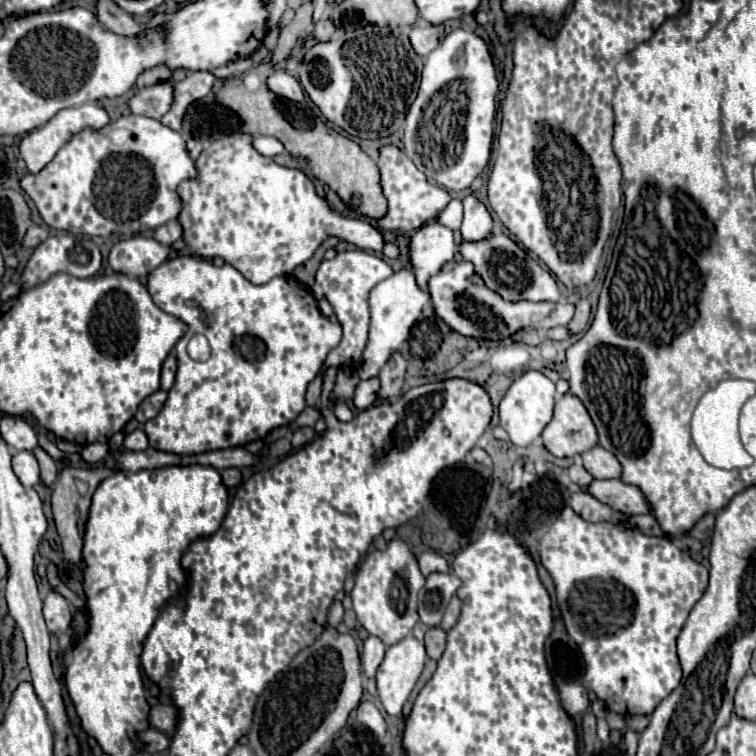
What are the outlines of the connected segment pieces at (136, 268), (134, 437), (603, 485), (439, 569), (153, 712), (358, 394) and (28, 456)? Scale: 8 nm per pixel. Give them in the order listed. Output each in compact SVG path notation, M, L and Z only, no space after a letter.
M130 237L118 241L110 249L108 263L114 271L134 277L144 277L164 263L170 255L170 247L158 243L154 237Z
M136 429L132 433L128 433L124 437L124 447L130 449L130 451L142 451L148 447L148 439L146 439L146 433L142 429Z
M606 479L606 481L592 481L588 487L588 493L592 493L602 503L610 505L612 509L624 513L624 515L650 515L652 507L642 495L642 491L634 485L626 485L620 479Z
M424 551L418 557L418 563L420 563L420 571L422 571L424 577L428 577L430 573L446 573L448 571L446 559L440 553L434 553L434 551Z
M156 705L150 709L148 721L150 721L150 727L164 733L172 733L176 725L176 709L172 705Z
M374 377L374 379L368 379L368 381L360 381L356 391L354 391L354 405L358 409L368 409L370 405L376 403L378 399L378 391L380 391L380 381Z
M18 451L12 457L12 469L24 487L34 487L40 481L38 461L32 451Z

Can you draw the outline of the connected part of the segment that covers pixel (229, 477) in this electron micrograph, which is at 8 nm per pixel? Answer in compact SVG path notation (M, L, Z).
M234 467L224 469L224 471L222 471L222 481L224 481L226 487L234 487L234 485L238 485L238 483L242 481L242 473L240 473L240 469L234 469Z

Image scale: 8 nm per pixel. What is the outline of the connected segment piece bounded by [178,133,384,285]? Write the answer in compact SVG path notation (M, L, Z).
M234 133L214 141L196 159L196 167L198 179L184 181L178 187L178 195L184 201L184 209L178 217L184 229L184 241L196 255L204 259L226 259L226 263L236 267L248 281L256 285L268 283L278 275L290 275L298 265L302 265L314 255L314 251L328 235L336 235L348 243L354 243L360 249L384 249L384 237L374 225L370 225L366 219L342 217L338 211L330 209L326 199L316 195L312 181L300 169L280 167L272 159L260 155L252 147L250 135Z

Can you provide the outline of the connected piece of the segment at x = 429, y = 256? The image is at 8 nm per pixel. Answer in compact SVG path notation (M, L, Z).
M438 221L420 227L410 239L410 261L416 271L418 285L426 289L428 279L436 275L444 263L452 261L454 253L456 247L448 227L442 227Z

